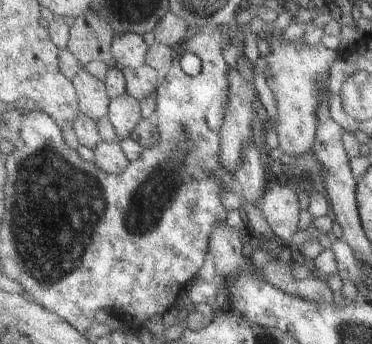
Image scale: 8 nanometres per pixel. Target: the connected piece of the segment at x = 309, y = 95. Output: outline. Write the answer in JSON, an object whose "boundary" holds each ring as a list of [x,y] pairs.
{"boundary":[[[274,30],[266,36],[272,51],[266,57],[266,80],[272,90],[278,118],[271,123],[279,135],[283,153],[298,157],[314,150],[320,124],[320,108],[332,100],[332,66],[340,60],[339,50],[326,48],[321,42],[307,45],[303,39],[294,41],[283,38],[285,30]]]}

